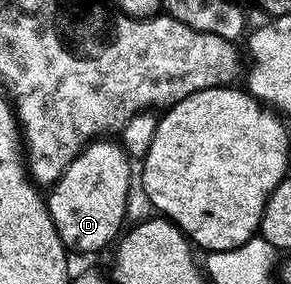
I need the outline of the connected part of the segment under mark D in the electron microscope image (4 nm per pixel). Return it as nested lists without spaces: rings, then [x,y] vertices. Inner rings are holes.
[[[93,140],[81,150],[80,155],[67,166],[62,172],[62,176],[57,182],[51,183],[47,191],[46,201],[50,220],[54,220],[54,228],[62,240],[65,250],[80,254],[92,254],[95,250],[104,250],[113,245],[119,239],[125,229],[126,221],[124,217],[128,214],[128,189],[134,186],[133,163],[130,155],[119,141],[112,140]]]

